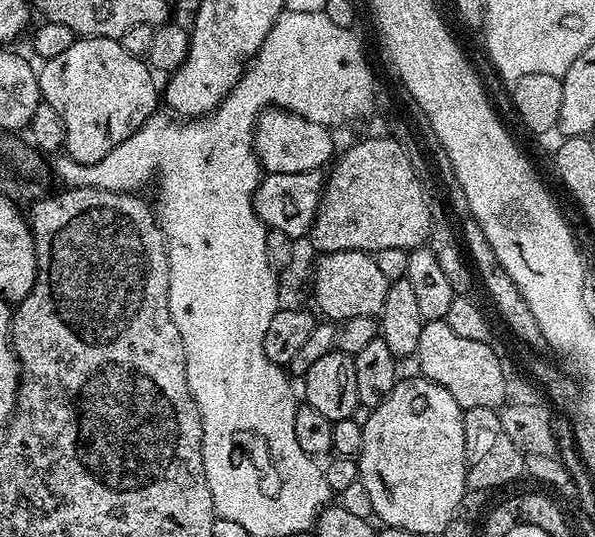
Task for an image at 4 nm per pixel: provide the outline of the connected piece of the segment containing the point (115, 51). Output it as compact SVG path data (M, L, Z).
M80 37L72 43L72 47L66 48L61 55L56 55L56 59L42 61L38 69L40 91L42 92L43 101L46 101L60 114L60 119L64 119L65 156L70 157L76 163L84 163L85 165L88 163L100 163L100 159L104 159L104 155L108 155L108 151L112 151L112 147L120 147L120 143L124 143L124 139L131 137L149 117L155 116L157 109L154 108L157 107L158 101L160 105L160 85L157 85L154 80L156 80L156 77L149 64L143 58L124 51L121 40L116 37Z

